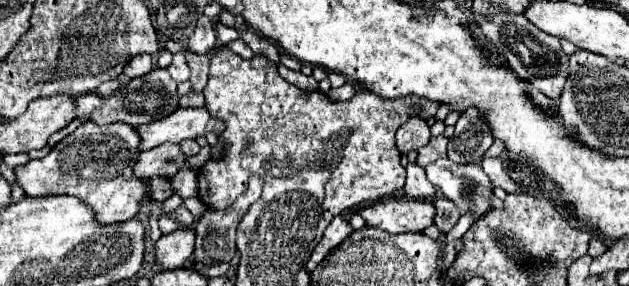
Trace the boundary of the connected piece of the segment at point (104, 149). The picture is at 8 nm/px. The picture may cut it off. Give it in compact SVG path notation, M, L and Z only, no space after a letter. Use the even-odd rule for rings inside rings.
M94 122L82 124L74 134L66 136L60 140L48 156L40 160L30 160L26 166L18 166L16 172L16 182L26 190L26 196L54 196L54 194L68 194L68 196L78 196L82 202L86 202L94 212L100 224L116 224L130 220L138 214L140 202L148 196L148 184L146 180L138 178L134 174L134 162L140 154L140 136L138 132L128 126L128 124L108 124L108 126L98 126Z

